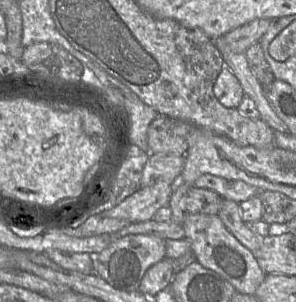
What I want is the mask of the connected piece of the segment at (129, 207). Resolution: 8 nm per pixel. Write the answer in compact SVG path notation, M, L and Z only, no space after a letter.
M159 182L149 187L140 188L119 205L99 215L125 219L130 224L152 220L161 207L169 204L174 186Z

